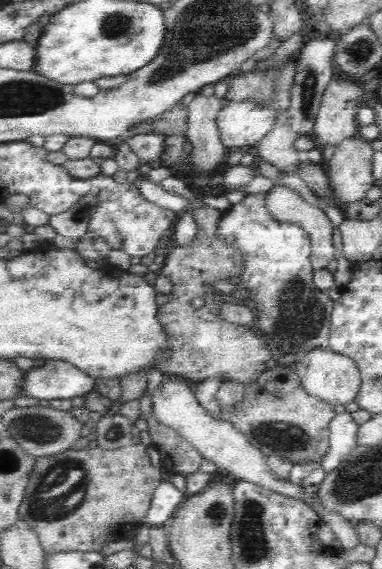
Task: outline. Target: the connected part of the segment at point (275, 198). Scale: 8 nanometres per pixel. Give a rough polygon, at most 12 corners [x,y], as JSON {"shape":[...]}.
{"shape":[[279,183],[265,193],[272,220],[299,224],[314,271],[335,259],[326,213]]}

